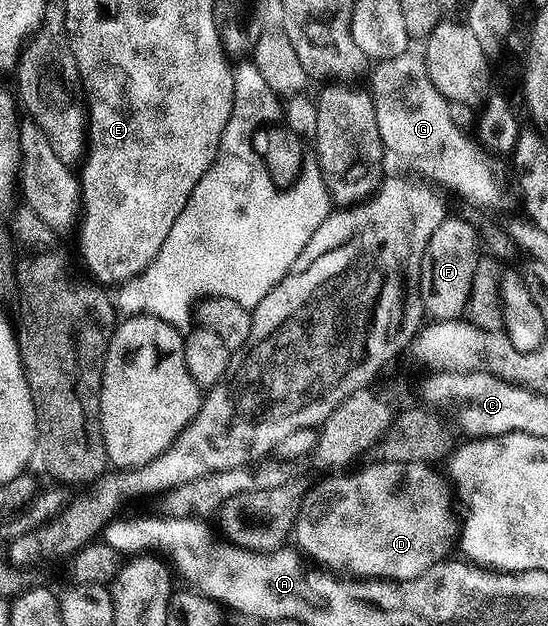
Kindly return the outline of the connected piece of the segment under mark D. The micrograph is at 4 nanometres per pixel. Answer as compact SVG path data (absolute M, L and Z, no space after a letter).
M374 463L360 472L331 474L328 480L308 487L295 520L294 547L320 569L335 574L348 572L351 578L396 582L417 579L453 548L457 516L455 520L451 500L442 480L431 469L434 467Z

